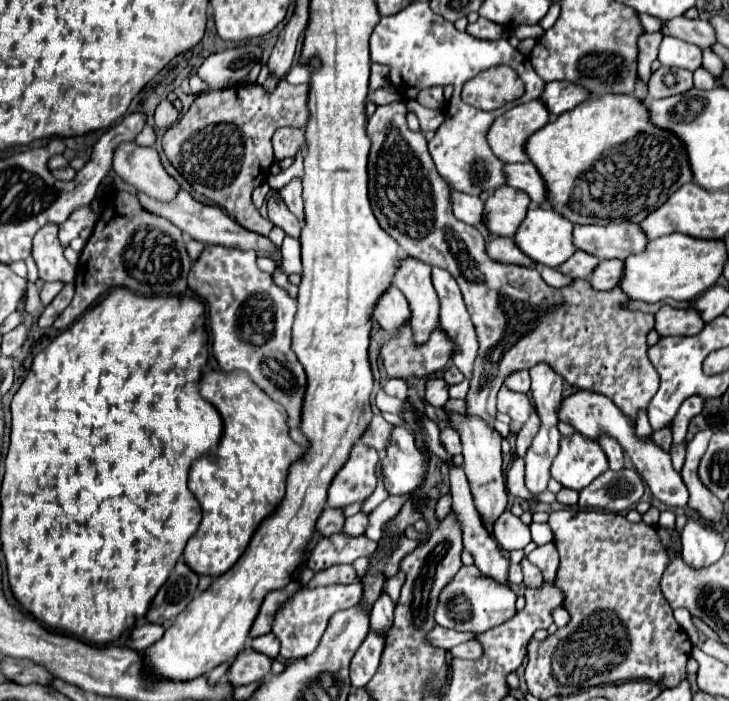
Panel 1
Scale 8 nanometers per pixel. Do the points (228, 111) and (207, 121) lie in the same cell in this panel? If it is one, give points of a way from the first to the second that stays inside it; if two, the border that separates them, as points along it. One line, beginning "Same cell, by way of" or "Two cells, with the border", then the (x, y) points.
Same cell, by way of (217, 118)

